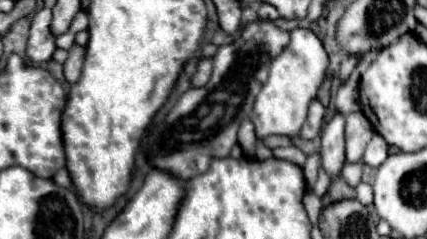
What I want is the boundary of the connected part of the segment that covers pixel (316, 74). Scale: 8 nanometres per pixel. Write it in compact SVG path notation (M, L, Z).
M295 28L291 32L291 44L271 62L269 80L261 88L261 94L257 96L257 102L253 106L251 122L259 140L265 140L271 134L281 134L289 138L299 136L299 130L307 118L309 102L317 96L327 66L329 58L319 38L311 30Z

